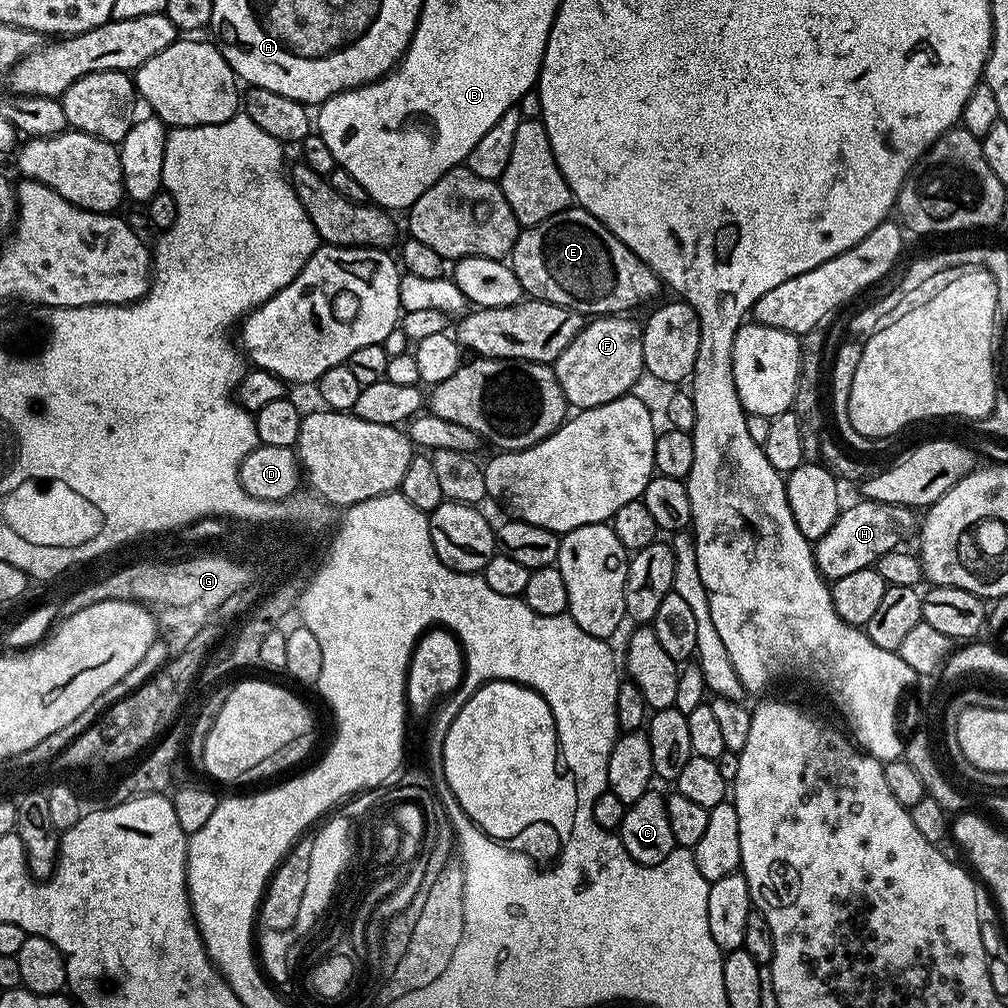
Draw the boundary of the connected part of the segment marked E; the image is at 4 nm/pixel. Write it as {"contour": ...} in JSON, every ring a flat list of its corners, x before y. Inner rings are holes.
{"contour":[[579,206,562,210,554,214,554,218,546,218,546,222,524,228,514,242,510,263,518,282,531,299,548,300,551,304,587,314,592,318,627,313,632,310,628,308,636,308,639,304,654,299,660,288,662,289,662,281,652,268,639,260,634,250,626,247,601,220]]}

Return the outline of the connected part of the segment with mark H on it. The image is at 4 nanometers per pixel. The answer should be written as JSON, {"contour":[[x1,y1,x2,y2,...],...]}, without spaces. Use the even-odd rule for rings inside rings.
{"contour":[[863,498,857,499,857,504,852,504,841,511,834,522,834,526,821,540,815,541,814,555,818,570,824,575,825,580,831,582,838,578,846,578,846,574,854,574,854,570,862,570,875,565,876,560,890,551,899,549,908,535,915,533,918,528,918,516,911,508,904,508,900,504,883,504]]}

